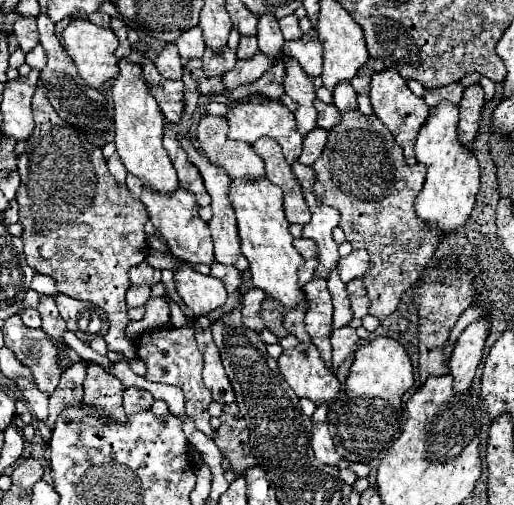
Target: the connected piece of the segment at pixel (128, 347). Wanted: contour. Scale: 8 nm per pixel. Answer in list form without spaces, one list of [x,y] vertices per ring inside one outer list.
[[[39,83],[33,95],[33,117],[35,129],[33,135],[27,139],[25,151],[17,159],[21,185],[17,189],[17,203],[19,203],[19,223],[23,225],[21,241],[25,245],[25,259],[27,263],[41,275],[49,275],[55,279],[57,293],[69,295],[73,299],[91,301],[93,305],[101,307],[109,319],[109,331],[105,341],[109,351],[119,351],[127,359],[137,357],[135,343],[125,337],[125,327],[129,323],[125,293],[129,289],[129,267],[141,263],[149,255],[147,235],[143,225],[149,221],[149,213],[145,205],[131,197],[127,187],[121,187],[111,177],[107,163],[101,155],[101,148],[87,141],[81,141],[82,132],[61,121],[53,105],[45,95],[45,87]]]

